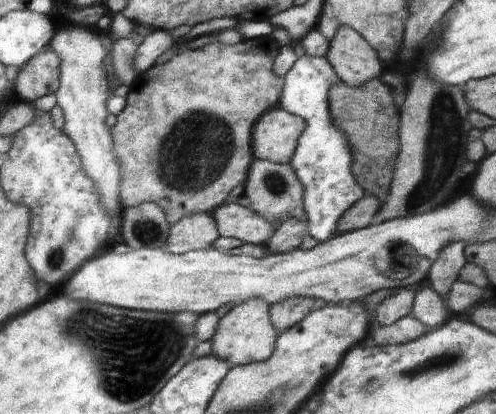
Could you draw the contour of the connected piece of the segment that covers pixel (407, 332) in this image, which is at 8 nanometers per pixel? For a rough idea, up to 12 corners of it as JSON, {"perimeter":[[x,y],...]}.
{"perimeter":[[409,313],[391,325],[373,325],[376,346],[417,340],[428,331]]}

